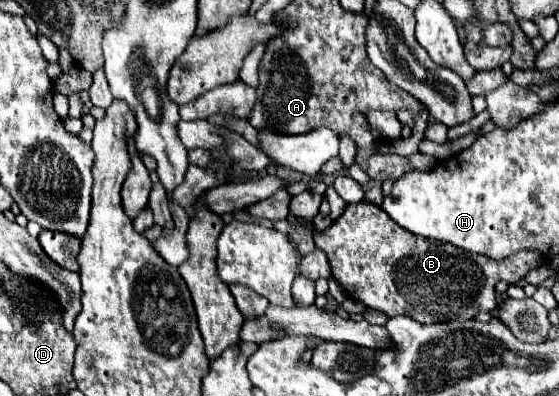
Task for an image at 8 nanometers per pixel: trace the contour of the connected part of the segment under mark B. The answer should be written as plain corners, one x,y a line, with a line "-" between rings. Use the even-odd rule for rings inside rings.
367,201
349,203
345,213
331,227
315,235
315,245
327,253
333,269
333,277
345,287
349,297
365,303
371,309
383,311
387,317
409,315
415,321
423,321
423,323
467,321
481,311
493,311
497,307
495,283
501,279
507,283
517,283
531,269
537,269
543,259
539,251
527,249
497,261
485,255
469,253
449,243
425,239
401,229
401,225
397,225
381,207

